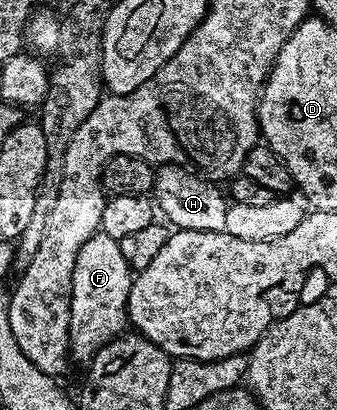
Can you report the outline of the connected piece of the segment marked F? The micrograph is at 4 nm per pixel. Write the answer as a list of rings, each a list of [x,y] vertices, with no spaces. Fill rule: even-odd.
[[[97,231],[82,243],[74,263],[68,352],[73,362],[87,363],[108,341],[123,334],[128,319],[128,296],[134,270],[122,256],[122,247],[110,235]]]

